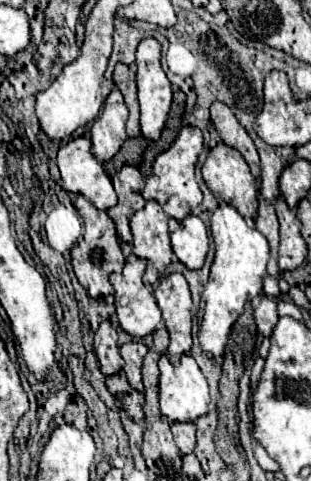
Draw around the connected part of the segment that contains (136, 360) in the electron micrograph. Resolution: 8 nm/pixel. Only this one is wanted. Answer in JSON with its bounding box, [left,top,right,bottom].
[120,341,148,391]

